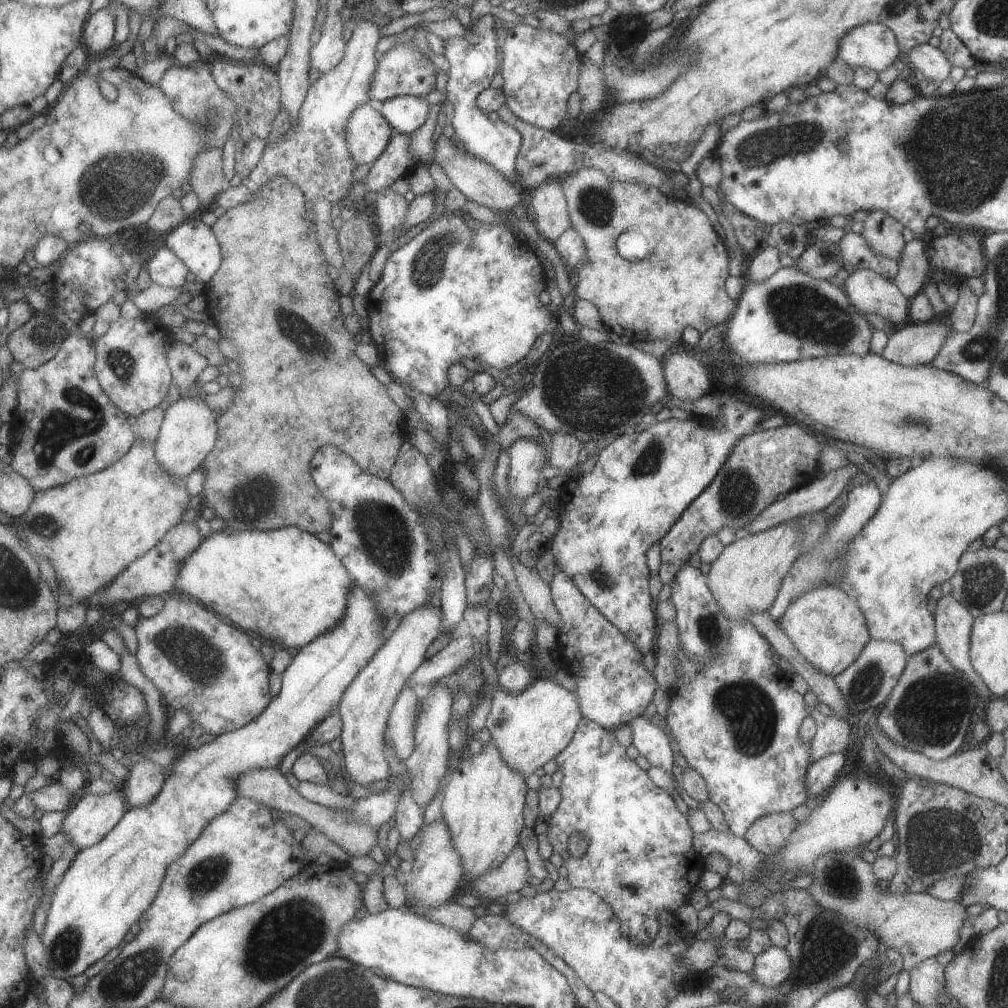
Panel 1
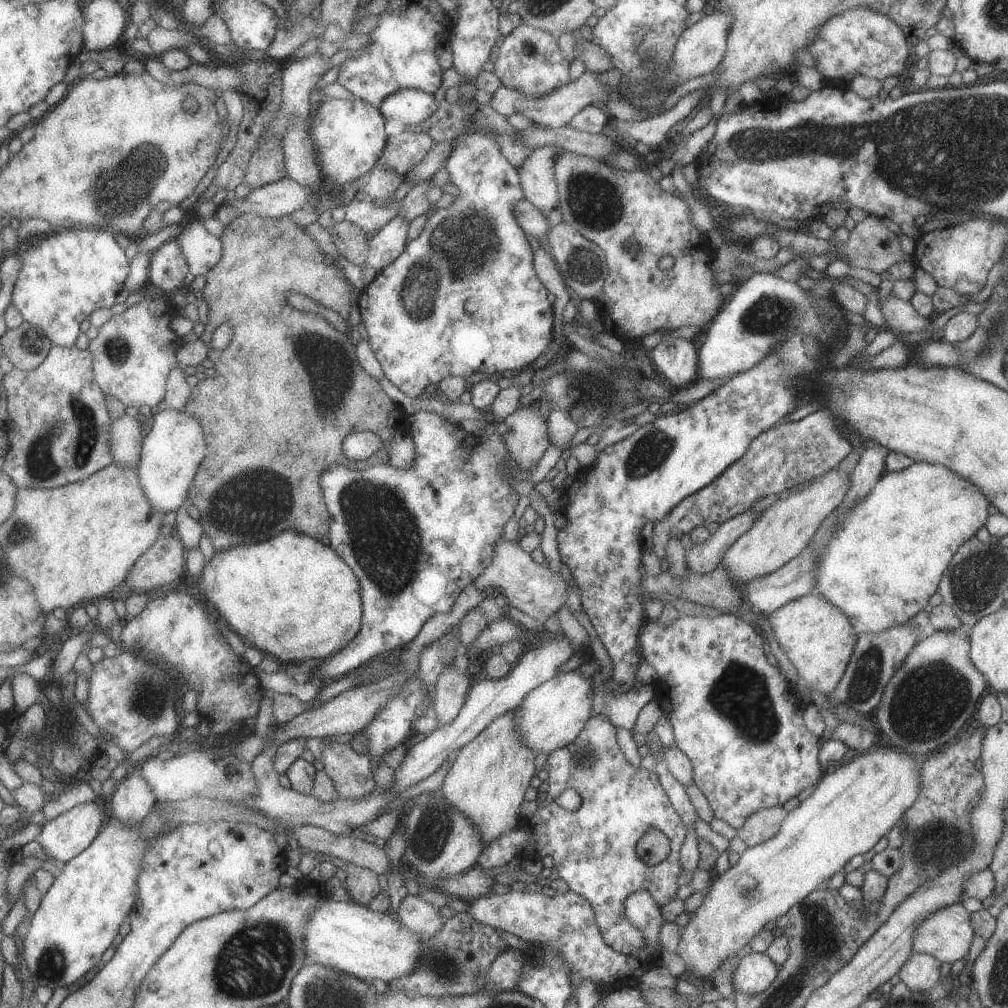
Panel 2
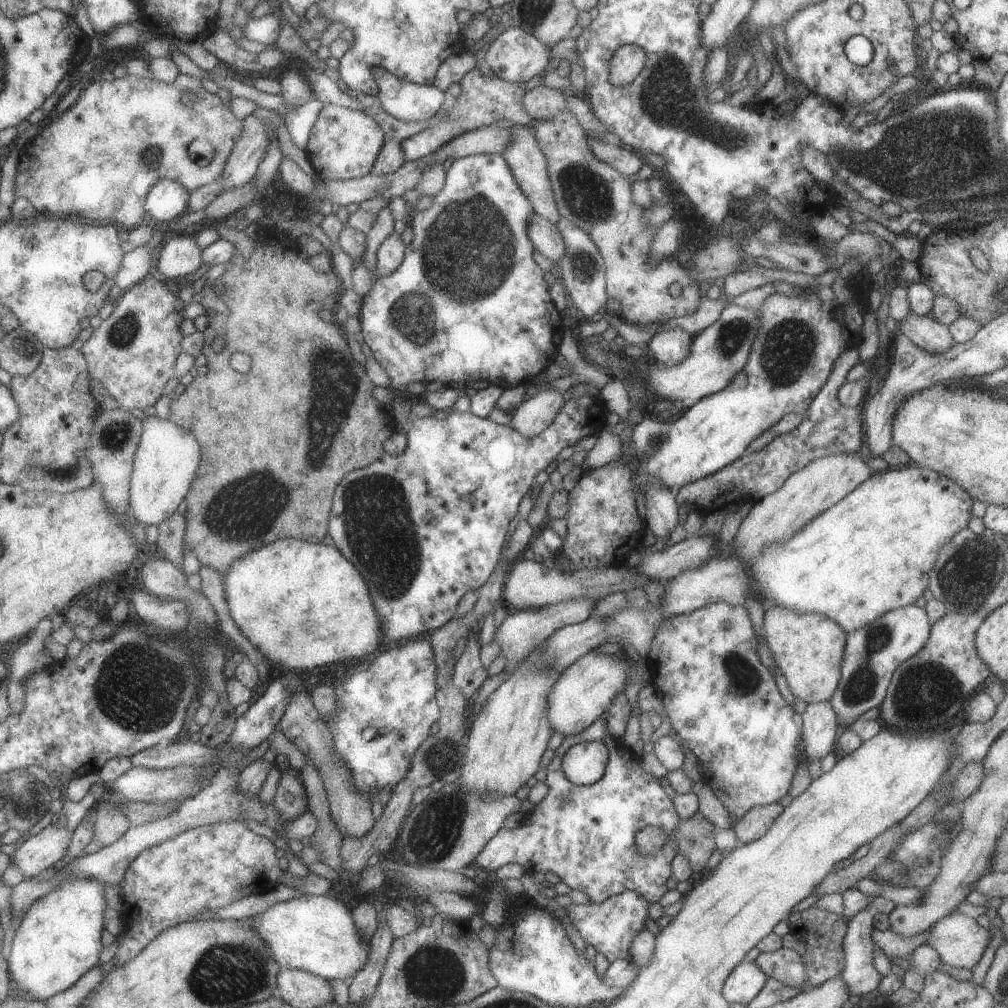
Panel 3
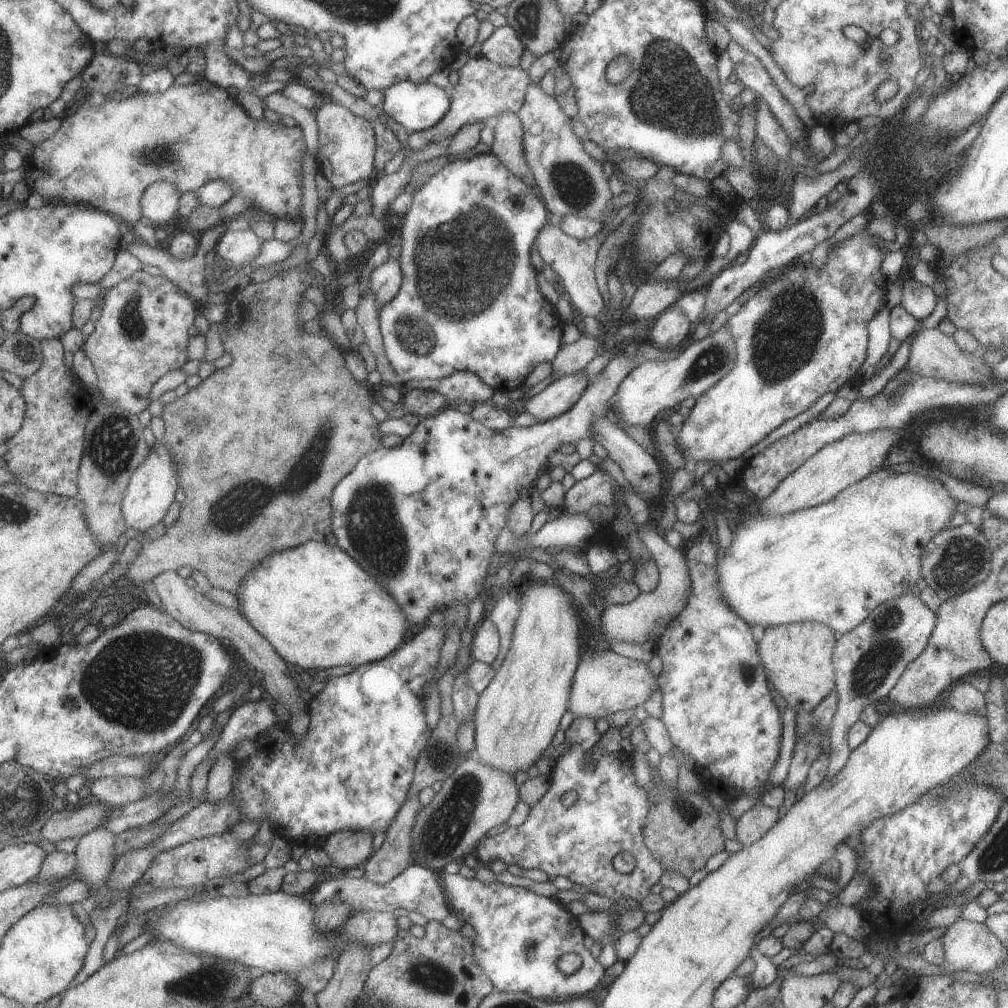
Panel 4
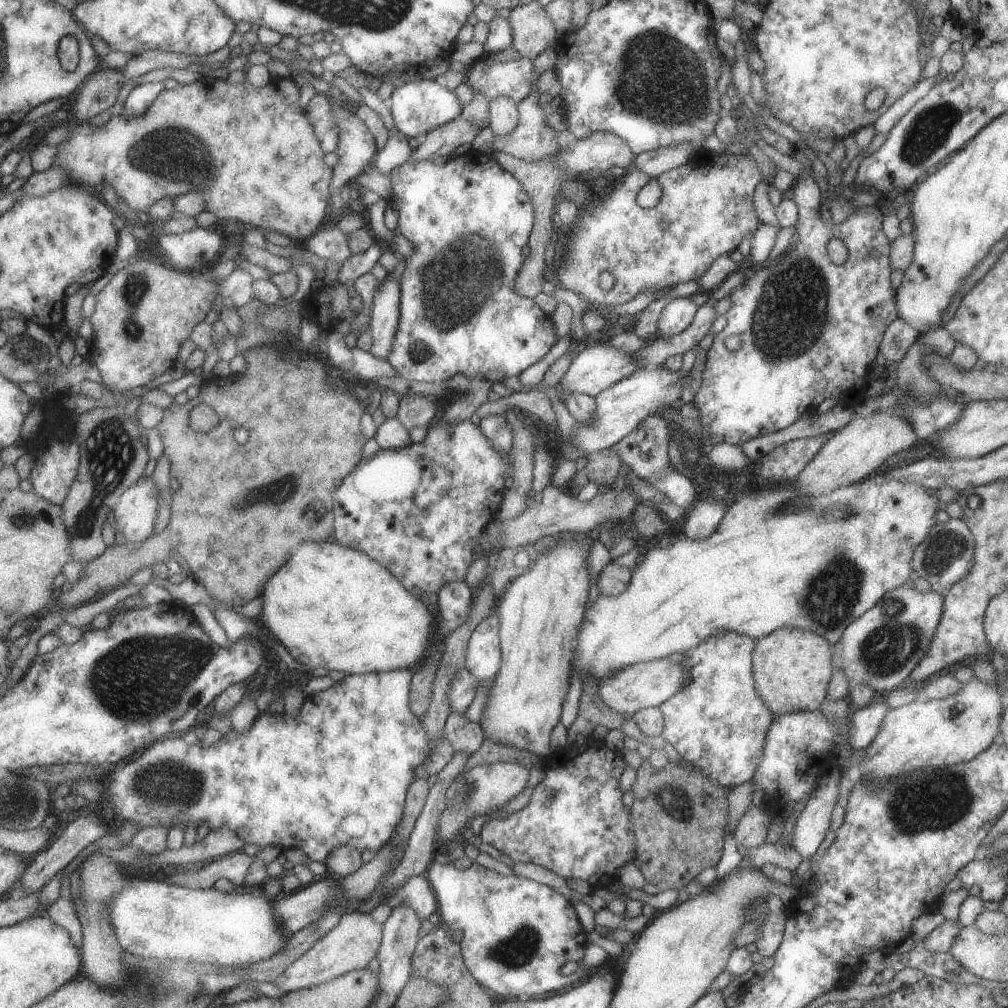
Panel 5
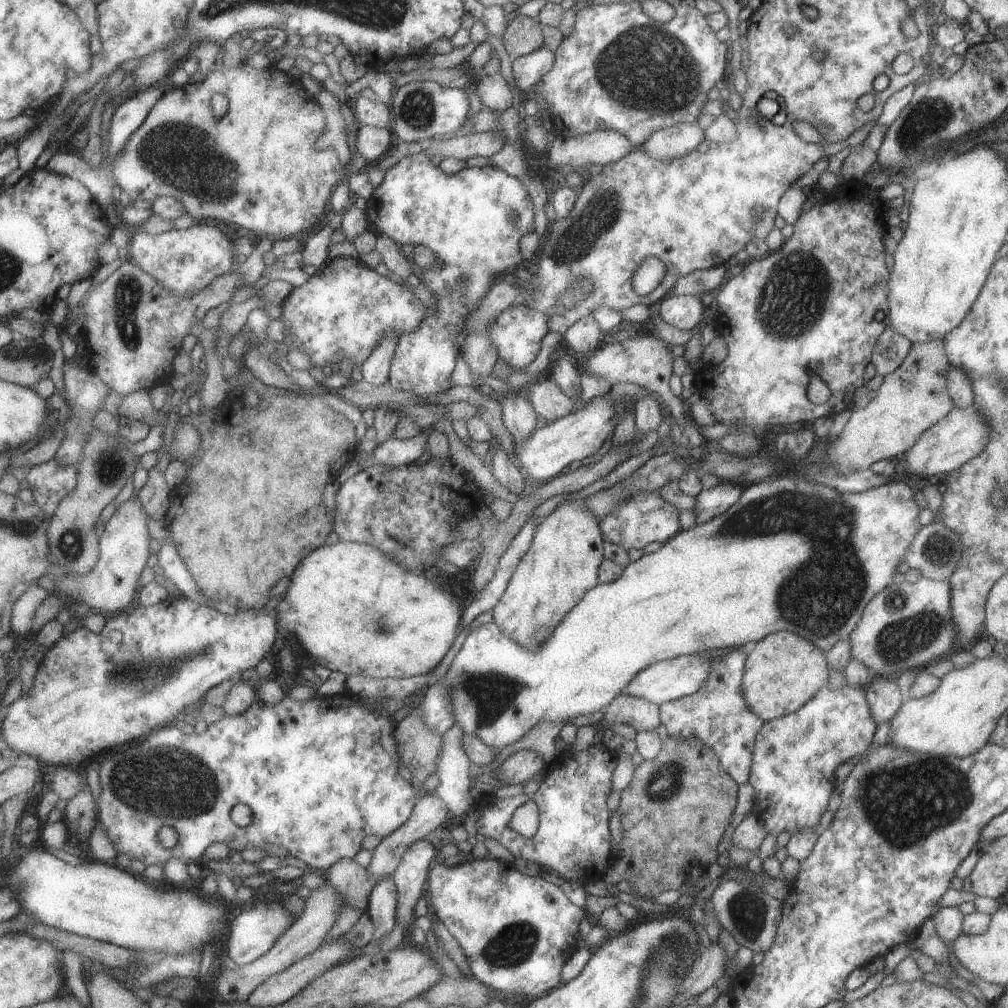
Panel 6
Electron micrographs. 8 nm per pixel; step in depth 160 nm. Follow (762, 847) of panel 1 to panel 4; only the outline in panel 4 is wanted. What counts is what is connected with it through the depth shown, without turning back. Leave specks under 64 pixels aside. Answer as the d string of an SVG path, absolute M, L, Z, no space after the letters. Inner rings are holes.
M760 802L751 806L736 818L735 832L737 842L742 846L759 840L770 826L779 820L777 809L763 806Z

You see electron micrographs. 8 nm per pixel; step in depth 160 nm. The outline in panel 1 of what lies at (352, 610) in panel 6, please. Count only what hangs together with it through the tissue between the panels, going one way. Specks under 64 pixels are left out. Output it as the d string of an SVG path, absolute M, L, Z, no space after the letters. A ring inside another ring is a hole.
M289 526L247 532L224 528L214 533L182 565L175 590L206 604L217 615L229 619L237 627L256 632L267 640L274 640L280 648L296 652L309 646L330 629L333 630L345 618L353 586L357 584L351 572L331 544L325 544L315 534L297 526Z

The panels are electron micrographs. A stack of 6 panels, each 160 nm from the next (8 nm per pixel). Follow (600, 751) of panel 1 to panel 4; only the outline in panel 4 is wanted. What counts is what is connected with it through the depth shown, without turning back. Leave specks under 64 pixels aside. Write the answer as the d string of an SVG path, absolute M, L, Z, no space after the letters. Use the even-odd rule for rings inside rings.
M573 718L564 731L565 749L554 761L554 768L549 774L550 785L547 792L530 806L528 815L522 825L510 827L495 836L485 837L477 848L476 858L480 864L488 866L495 860L505 864L517 864L523 870L539 869L548 877L564 876L574 885L585 886L599 896L609 900L617 898L632 898L640 902L650 888L658 884L660 874L664 868L657 857L649 852L642 839L642 830L646 823L650 804L648 803L647 786L637 786L633 777L632 754L621 750L616 753L603 753L600 757L592 757L589 763L584 762L585 753L588 753L599 740L600 734L595 729L595 719ZM568 790L577 793L577 799L571 806L565 808L559 797ZM627 851L634 857L636 865L630 873L617 872L611 865L611 859L618 852Z

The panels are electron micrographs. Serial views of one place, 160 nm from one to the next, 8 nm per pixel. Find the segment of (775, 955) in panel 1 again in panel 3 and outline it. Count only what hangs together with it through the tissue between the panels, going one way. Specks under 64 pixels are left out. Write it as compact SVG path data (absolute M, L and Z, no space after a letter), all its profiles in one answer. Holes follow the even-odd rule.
M745 959L724 980L722 995L728 1003L746 1005L761 990L767 977L753 959Z

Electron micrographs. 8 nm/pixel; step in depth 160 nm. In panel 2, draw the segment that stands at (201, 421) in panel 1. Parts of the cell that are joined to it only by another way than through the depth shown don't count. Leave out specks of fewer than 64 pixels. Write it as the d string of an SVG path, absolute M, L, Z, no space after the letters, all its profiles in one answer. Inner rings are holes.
M171 409L155 412L147 425L138 467L141 486L155 510L163 514L177 512L179 507L189 500L188 495L195 481L195 474L199 472L199 466L207 456L208 446L203 426L197 418L184 410Z

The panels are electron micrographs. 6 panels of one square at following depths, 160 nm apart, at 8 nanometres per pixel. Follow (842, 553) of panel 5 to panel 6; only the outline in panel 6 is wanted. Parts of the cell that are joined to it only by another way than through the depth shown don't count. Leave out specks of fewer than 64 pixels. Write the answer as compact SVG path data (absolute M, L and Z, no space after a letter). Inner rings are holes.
M787 472L785 476L781 474L781 476L777 476L777 478L773 478L773 480L765 480L759 481L758 483L750 484L746 486L741 491L739 498L731 505L728 506L721 514L717 516L711 517L706 523L700 524L699 526L695 525L694 527L689 527L686 530L680 529L679 532L673 538L670 538L668 541L665 541L663 546L656 552L642 555L640 558L633 562L628 562L626 566L622 568L621 574L619 578L616 578L613 582L610 583L598 583L593 588L587 590L586 594L583 596L582 600L578 602L577 605L574 606L573 609L570 610L569 613L563 617L562 622L551 636L542 642L536 649L533 651L525 650L518 642L511 640L505 632L501 630L501 627L498 623L493 620L490 623L485 623L480 625L477 628L474 628L468 636L465 638L462 648L456 654L453 662L450 664L448 671L446 672L444 677L448 678L450 685L452 686L452 695L453 695L453 702L456 712L456 722L459 723L463 728L465 733L476 734L477 736L483 739L485 744L488 744L491 748L499 749L505 748L505 746L509 746L513 744L515 741L518 741L520 738L523 738L523 735L526 734L527 731L530 731L531 728L534 728L535 725L541 723L548 723L553 721L566 721L567 719L575 719L577 715L584 715L587 713L595 713L599 710L605 710L606 706L609 706L609 703L620 694L623 686L627 684L628 680L631 680L631 677L634 677L637 672L639 672L642 668L645 668L647 665L651 663L662 661L665 659L672 659L678 657L679 655L692 655L698 652L703 652L703 650L721 650L721 648L733 648L738 646L750 646L756 643L759 639L762 639L764 636L767 636L769 633L774 633L777 631L789 631L795 634L798 634L800 637L807 639L809 642L812 642L817 648L820 648L822 651L828 651L835 643L838 643L841 639L847 639L849 633L855 628L855 625L859 622L860 616L862 615L863 609L865 605L871 600L871 598L875 597L878 592L881 592L883 588L887 585L891 584L891 576L895 574L895 568L899 562L903 560L904 554L906 553L907 547L911 544L913 537L918 533L918 530L921 528L919 524L917 516L919 516L919 512L921 512L921 508L917 505L915 498L913 497L914 491L907 486L907 484L898 481L889 481L880 487L875 487L872 489L864 490L863 492L858 493L850 493L850 492L839 492L830 486L825 486L821 483L811 482L809 479L805 478L797 478L798 474L795 472Z

